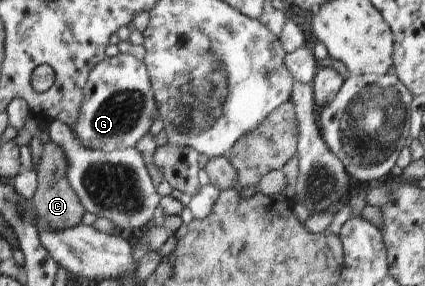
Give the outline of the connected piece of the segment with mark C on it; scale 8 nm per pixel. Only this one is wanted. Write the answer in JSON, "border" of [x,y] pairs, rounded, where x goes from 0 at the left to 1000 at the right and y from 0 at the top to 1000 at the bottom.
{"border":[[[122,490],[106,500],[82,594],[87,605],[87,664],[68,696],[87,780],[106,804],[148,804],[179,794],[191,780],[193,755],[202,741],[155,626],[155,594],[158,563],[151,524]]]}

